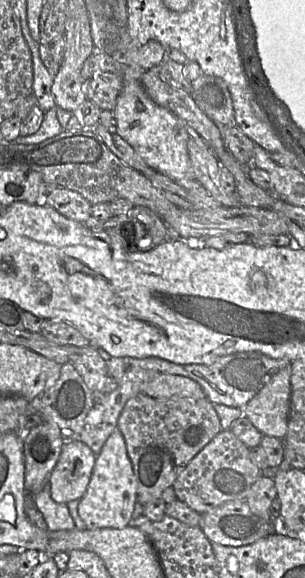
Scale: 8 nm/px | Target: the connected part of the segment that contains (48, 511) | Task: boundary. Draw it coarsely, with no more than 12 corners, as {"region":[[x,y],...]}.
{"region":[[49,484],[33,495],[47,530],[76,529],[68,505],[52,499]]}

